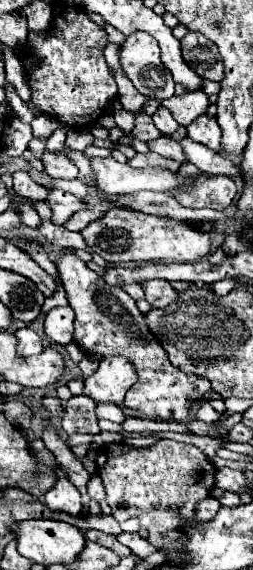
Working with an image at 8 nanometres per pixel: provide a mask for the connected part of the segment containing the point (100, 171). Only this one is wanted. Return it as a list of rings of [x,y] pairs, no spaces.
[[[92,157],[90,167],[96,187],[106,193],[136,193],[136,191],[172,191],[186,179],[178,179],[174,173],[162,167],[134,169],[128,163],[118,163],[112,157]]]

